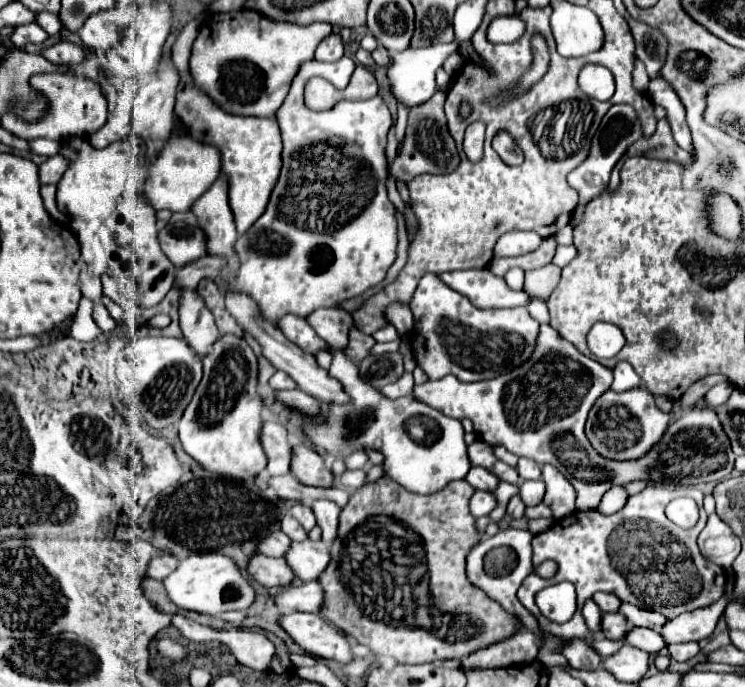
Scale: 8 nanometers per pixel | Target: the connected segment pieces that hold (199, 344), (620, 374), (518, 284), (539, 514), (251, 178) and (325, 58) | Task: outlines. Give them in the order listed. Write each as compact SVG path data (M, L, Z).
M182 292L180 328L188 346L200 360L210 354L214 342L220 338L212 312L208 312L206 304L202 304L202 298L196 292Z
M618 362L616 368L614 368L614 382L610 386L610 390L614 392L628 392L628 390L634 390L634 388L642 388L642 380L640 376L634 372L634 368L626 362Z
M520 268L510 269L504 276L505 282L513 290L522 290L524 286L524 271Z
M538 504L538 506L526 508L526 518L552 518L552 512L546 504Z
M192 20L182 28L182 32L178 34L178 38L172 46L172 62L180 74L178 96L176 96L176 116L188 128L192 138L218 148L218 152L222 156L220 176L226 176L226 180L228 180L230 210L234 214L236 230L242 236L266 210L266 204L270 198L270 188L274 188L274 180L278 180L278 172L282 166L280 126L274 118L228 114L206 92L202 92L198 86L194 86L188 62L190 62L190 50L192 50L192 42L194 42L196 34L198 34L196 20Z
M330 34L326 40L322 40L322 44L316 48L316 60L318 62L338 62L344 54L342 48L342 40L336 34Z

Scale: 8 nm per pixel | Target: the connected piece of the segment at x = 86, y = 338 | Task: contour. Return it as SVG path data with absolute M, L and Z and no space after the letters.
M82 298L80 306L78 306L78 312L76 312L76 318L74 318L74 324L70 328L70 336L76 338L76 340L80 340L80 342L90 342L100 332L102 330L92 320L92 300Z

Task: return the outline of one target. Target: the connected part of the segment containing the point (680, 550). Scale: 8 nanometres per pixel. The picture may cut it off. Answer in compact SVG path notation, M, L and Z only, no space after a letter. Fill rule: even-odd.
M646 486L642 492L630 496L626 506L616 514L604 516L598 510L576 510L570 516L556 520L550 532L534 536L532 564L540 566L546 560L554 560L558 564L558 572L552 578L540 578L536 572L532 572L518 590L520 604L536 616L544 632L562 638L588 638L586 626L582 626L580 610L584 600L592 598L592 594L598 590L616 594L622 602L630 602L638 608L658 612L668 620L718 602L726 588L726 572L718 564L706 560L696 546L696 538L706 526L702 498L704 494L698 488L666 490L658 486ZM678 496L694 498L700 506L700 520L690 530L676 526L664 514L668 502ZM562 580L568 580L576 586L578 608L572 620L556 624L540 614L538 606L534 604L534 596L544 586L552 586Z

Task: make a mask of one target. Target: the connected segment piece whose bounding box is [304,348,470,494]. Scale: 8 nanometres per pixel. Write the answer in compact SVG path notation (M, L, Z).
M326 348L326 352L332 354L330 376L346 386L352 404L346 408L332 406L332 416L328 420L304 420L304 432L312 438L318 450L332 452L334 462L331 471L336 479L344 473L344 456L352 454L356 446L380 450L384 454L384 473L414 494L438 492L448 482L462 480L468 474L470 462L466 456L460 420L446 418L442 412L426 406L414 396L404 396L398 400L378 396L378 390L362 384L358 378L358 366L344 350Z

